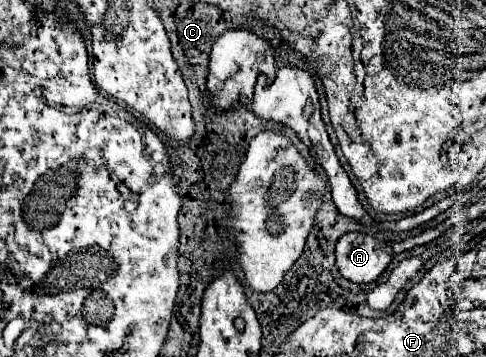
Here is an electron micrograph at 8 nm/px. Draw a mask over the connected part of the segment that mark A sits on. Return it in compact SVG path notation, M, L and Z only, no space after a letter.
M344 233L336 243L336 267L342 277L354 283L376 281L392 257L394 251L390 247L384 247L382 241L366 233Z

